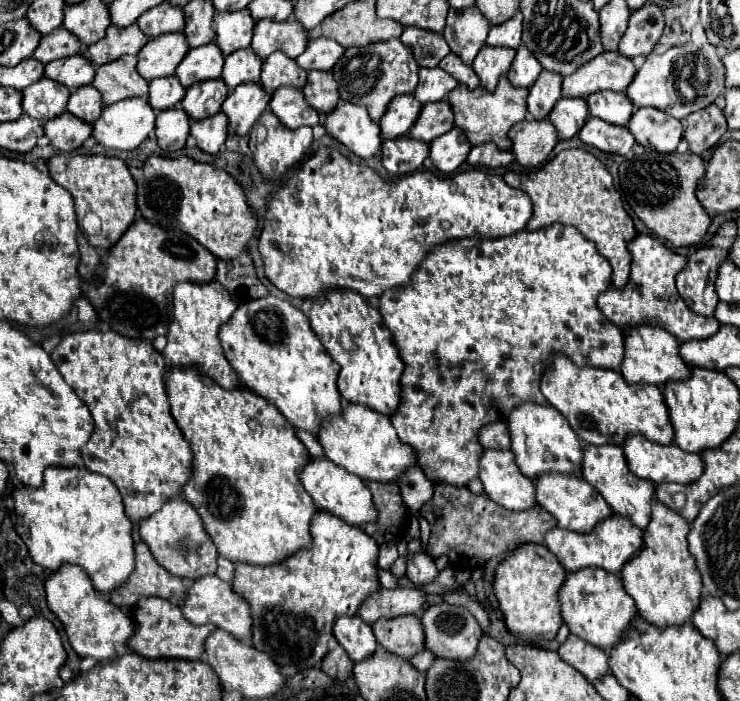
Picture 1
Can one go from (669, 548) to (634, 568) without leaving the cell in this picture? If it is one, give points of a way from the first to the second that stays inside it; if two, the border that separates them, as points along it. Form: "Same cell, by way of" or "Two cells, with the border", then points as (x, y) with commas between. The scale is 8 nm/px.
Same cell, by way of (653, 559)

